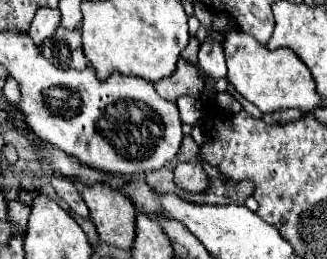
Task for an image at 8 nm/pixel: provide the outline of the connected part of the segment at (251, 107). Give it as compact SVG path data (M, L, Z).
M230 83L228 85L228 91L242 105L243 109L248 112L253 118L260 119L262 117L262 112L254 104L244 99L244 97L242 97Z

